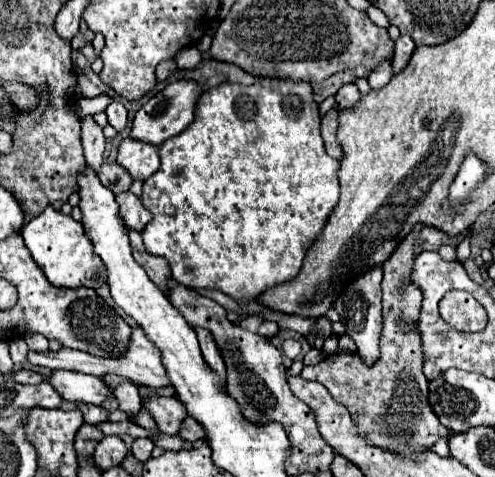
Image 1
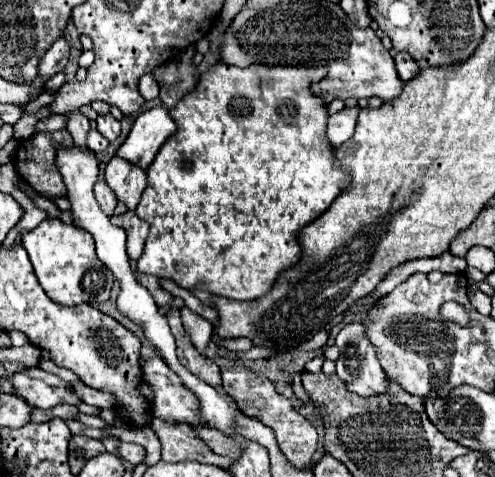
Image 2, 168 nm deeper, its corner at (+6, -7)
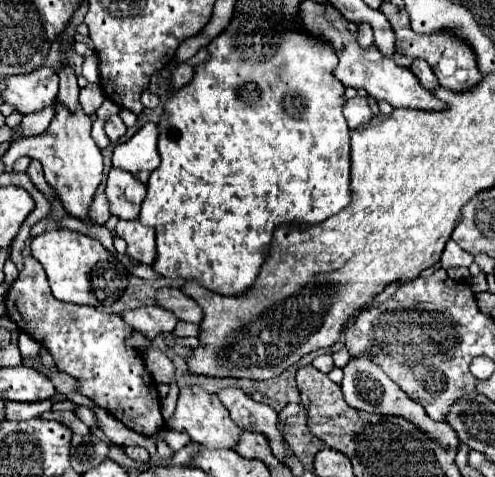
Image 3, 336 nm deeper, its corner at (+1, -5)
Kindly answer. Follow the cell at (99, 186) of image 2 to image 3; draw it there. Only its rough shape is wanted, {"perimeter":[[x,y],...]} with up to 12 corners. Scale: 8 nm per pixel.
{"perimeter":[[99,194],[89,206],[89,220],[105,226],[109,218],[107,196]]}

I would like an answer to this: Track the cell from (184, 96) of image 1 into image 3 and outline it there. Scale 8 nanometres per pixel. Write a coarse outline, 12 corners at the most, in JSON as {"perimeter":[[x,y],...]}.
{"perimeter":[[157,126],[115,146],[113,168],[147,184],[159,166]]}

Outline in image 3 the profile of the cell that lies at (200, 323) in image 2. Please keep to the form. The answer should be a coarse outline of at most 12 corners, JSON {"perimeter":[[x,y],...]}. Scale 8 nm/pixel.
{"perimeter":[[159,288],[155,302],[179,320],[199,324],[203,312],[179,288]]}

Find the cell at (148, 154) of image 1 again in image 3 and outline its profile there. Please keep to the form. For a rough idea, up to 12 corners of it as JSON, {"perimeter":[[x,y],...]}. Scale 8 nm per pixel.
{"perimeter":[[111,168],[105,196],[119,220],[139,216],[147,188]]}

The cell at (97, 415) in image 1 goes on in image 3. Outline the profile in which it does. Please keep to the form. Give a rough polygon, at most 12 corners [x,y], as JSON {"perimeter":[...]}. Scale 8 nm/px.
{"perimeter":[[5,402],[5,420],[31,420],[51,410],[45,402]]}

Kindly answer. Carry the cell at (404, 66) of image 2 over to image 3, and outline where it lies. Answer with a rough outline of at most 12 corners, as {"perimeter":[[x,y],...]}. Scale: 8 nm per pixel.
{"perimeter":[[415,60],[411,72],[427,90],[439,86],[425,60]]}

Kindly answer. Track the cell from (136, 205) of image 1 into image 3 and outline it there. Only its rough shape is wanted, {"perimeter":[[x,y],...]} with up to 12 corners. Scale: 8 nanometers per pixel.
{"perimeter":[[119,220],[115,232],[127,256],[149,266],[157,248],[153,228]]}

